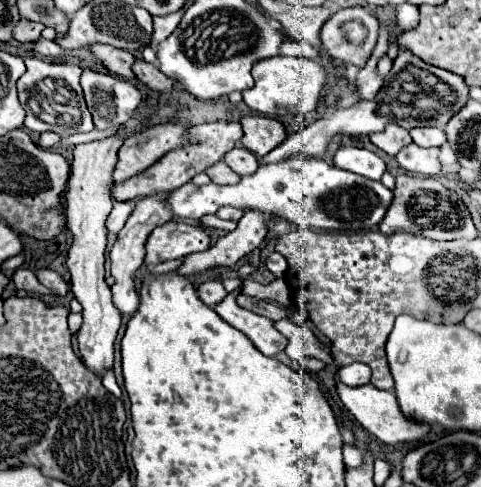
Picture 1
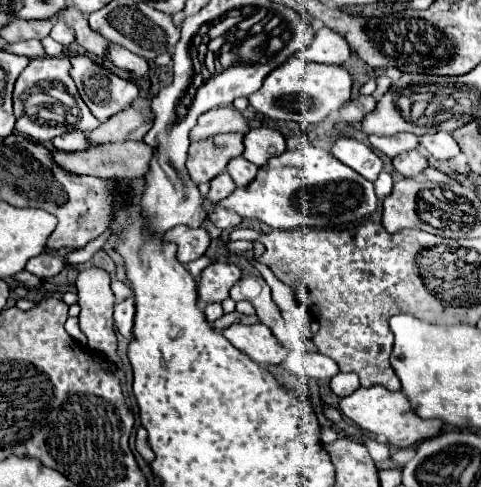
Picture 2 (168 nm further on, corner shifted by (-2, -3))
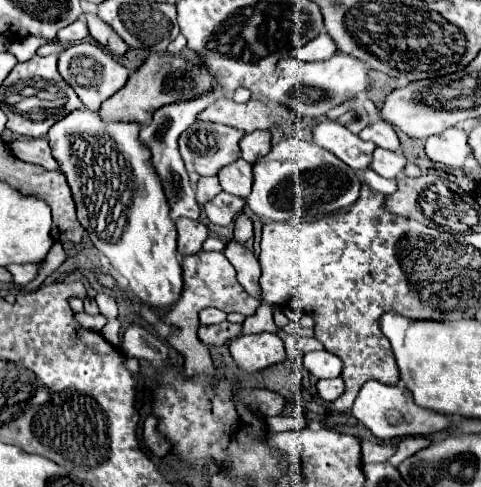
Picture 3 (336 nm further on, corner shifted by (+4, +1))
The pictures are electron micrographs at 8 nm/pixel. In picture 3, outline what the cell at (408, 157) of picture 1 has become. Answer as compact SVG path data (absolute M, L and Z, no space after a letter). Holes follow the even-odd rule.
M376 149L372 163L368 169L376 171L380 177L398 177L406 165L406 157L402 153L394 153L388 149Z

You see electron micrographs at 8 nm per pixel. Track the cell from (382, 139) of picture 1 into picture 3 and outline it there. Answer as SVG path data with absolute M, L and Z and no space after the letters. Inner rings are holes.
M374 121L374 123L368 123L364 131L358 133L360 139L366 139L366 141L372 141L376 143L378 147L384 147L384 149L390 149L390 151L398 151L400 149L400 141L398 141L398 135L394 131L394 127L386 121Z

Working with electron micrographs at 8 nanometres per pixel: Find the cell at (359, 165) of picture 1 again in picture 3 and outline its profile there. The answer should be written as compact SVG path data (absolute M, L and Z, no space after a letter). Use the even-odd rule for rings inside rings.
M320 121L312 127L312 141L338 159L348 163L354 171L366 169L372 161L372 153L376 145L372 141L362 141L358 135L350 133L338 121Z

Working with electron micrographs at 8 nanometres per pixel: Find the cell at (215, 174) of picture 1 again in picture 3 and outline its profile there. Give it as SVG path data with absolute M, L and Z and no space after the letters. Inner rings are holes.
M200 177L194 191L196 191L196 201L200 205L204 205L210 199L214 199L222 189L220 189L220 183L218 183L218 177Z

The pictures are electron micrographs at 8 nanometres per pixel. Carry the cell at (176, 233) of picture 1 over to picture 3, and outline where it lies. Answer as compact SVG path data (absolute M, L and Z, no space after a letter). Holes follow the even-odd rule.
M178 219L176 229L178 229L178 251L182 255L198 253L208 237L206 225L192 219Z

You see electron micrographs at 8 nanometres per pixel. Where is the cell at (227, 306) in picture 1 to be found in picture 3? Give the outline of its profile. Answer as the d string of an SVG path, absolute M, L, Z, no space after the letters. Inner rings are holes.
M274 333L240 335L230 341L230 355L246 373L256 373L284 361L282 339Z

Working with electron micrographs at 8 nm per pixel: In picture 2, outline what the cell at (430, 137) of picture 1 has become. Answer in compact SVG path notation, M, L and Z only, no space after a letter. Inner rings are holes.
M444 131L434 133L434 135L422 135L420 143L426 147L426 151L434 159L450 159L460 151L458 143L452 139L452 135L444 133Z

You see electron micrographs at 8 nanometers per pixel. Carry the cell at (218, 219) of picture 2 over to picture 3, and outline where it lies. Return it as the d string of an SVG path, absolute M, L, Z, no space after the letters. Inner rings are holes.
M220 193L204 205L208 219L216 225L230 225L242 207L244 207L244 199L240 197L236 199L230 193Z

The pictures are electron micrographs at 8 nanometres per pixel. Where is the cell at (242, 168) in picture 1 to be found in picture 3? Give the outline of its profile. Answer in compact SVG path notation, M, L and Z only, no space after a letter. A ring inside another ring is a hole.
M238 159L230 167L224 167L218 173L218 179L220 179L222 191L246 199L252 187L252 165L244 159Z

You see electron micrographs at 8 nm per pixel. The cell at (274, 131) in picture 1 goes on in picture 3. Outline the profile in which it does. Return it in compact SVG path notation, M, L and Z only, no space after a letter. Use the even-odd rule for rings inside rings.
M254 131L250 135L244 135L244 139L240 141L240 149L242 149L242 159L246 159L248 163L256 163L260 157L264 157L270 151L270 131Z

